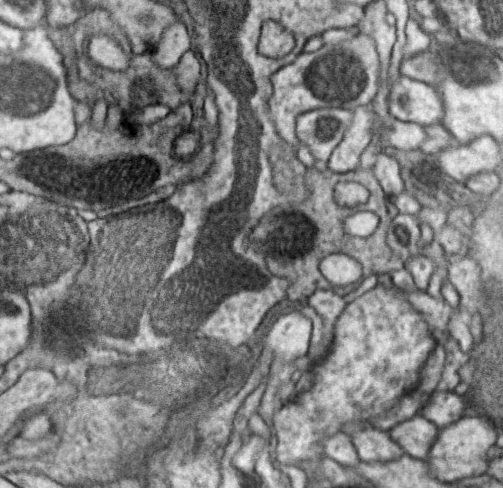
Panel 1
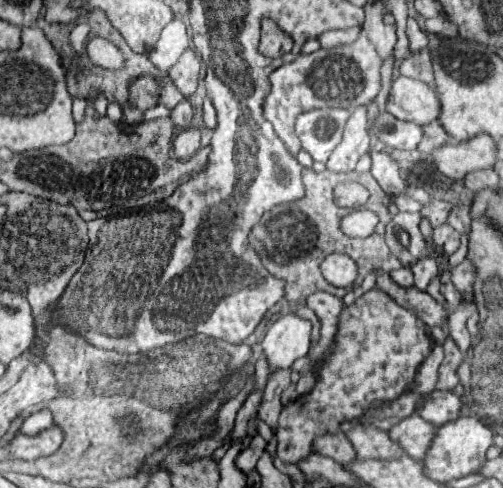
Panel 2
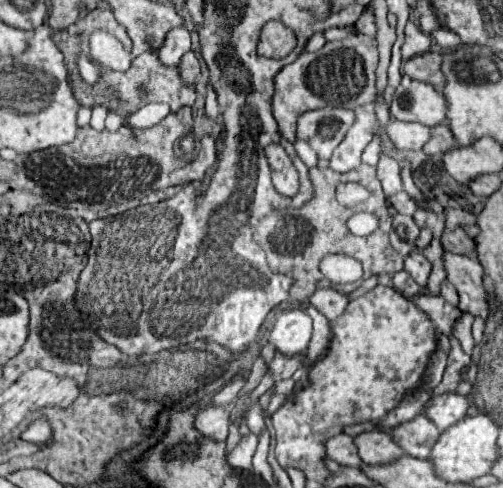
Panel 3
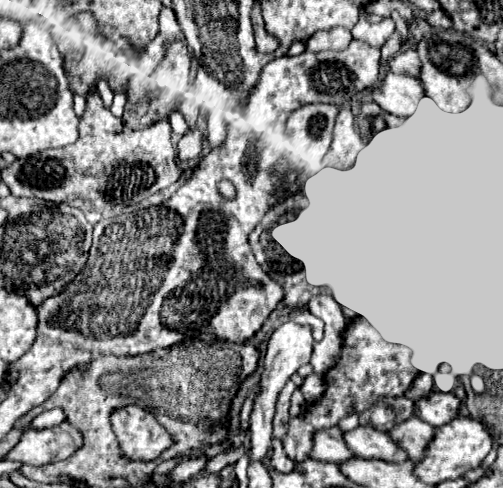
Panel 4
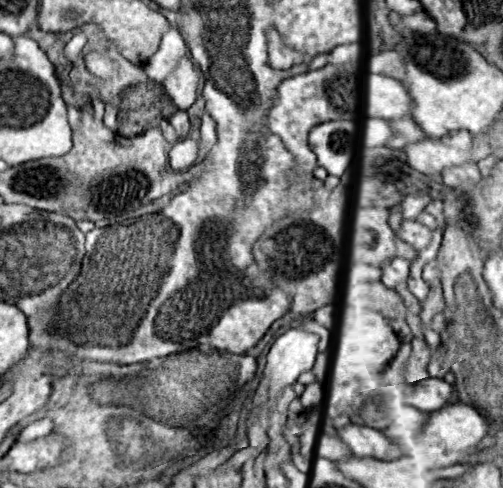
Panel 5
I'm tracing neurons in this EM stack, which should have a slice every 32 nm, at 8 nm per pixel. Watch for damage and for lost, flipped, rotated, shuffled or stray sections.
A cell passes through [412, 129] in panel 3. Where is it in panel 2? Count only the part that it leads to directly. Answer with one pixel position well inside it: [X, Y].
[403, 136]

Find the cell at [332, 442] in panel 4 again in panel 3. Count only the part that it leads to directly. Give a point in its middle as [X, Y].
[341, 449]

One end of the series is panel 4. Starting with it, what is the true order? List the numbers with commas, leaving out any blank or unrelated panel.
4, 5, 2, 1, 3

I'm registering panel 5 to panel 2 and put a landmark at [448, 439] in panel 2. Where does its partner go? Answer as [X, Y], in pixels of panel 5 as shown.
[444, 427]

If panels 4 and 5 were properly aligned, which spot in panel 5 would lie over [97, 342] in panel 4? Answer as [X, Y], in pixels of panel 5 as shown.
[89, 350]

